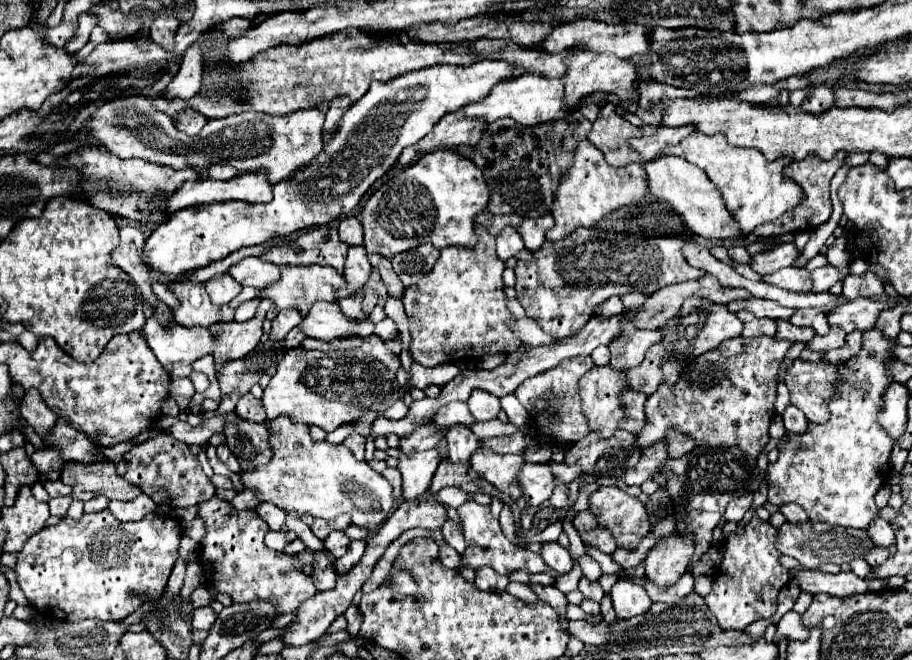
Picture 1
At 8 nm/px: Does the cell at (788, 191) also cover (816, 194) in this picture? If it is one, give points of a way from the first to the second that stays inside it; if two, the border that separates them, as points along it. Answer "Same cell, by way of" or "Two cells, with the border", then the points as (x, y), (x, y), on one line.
Two cells, with the border (779, 217), (787, 211), (793, 210), (806, 197), (803, 188), (798, 183), (795, 183), (787, 174), (784, 174), (785, 167), (788, 167), (789, 164)

